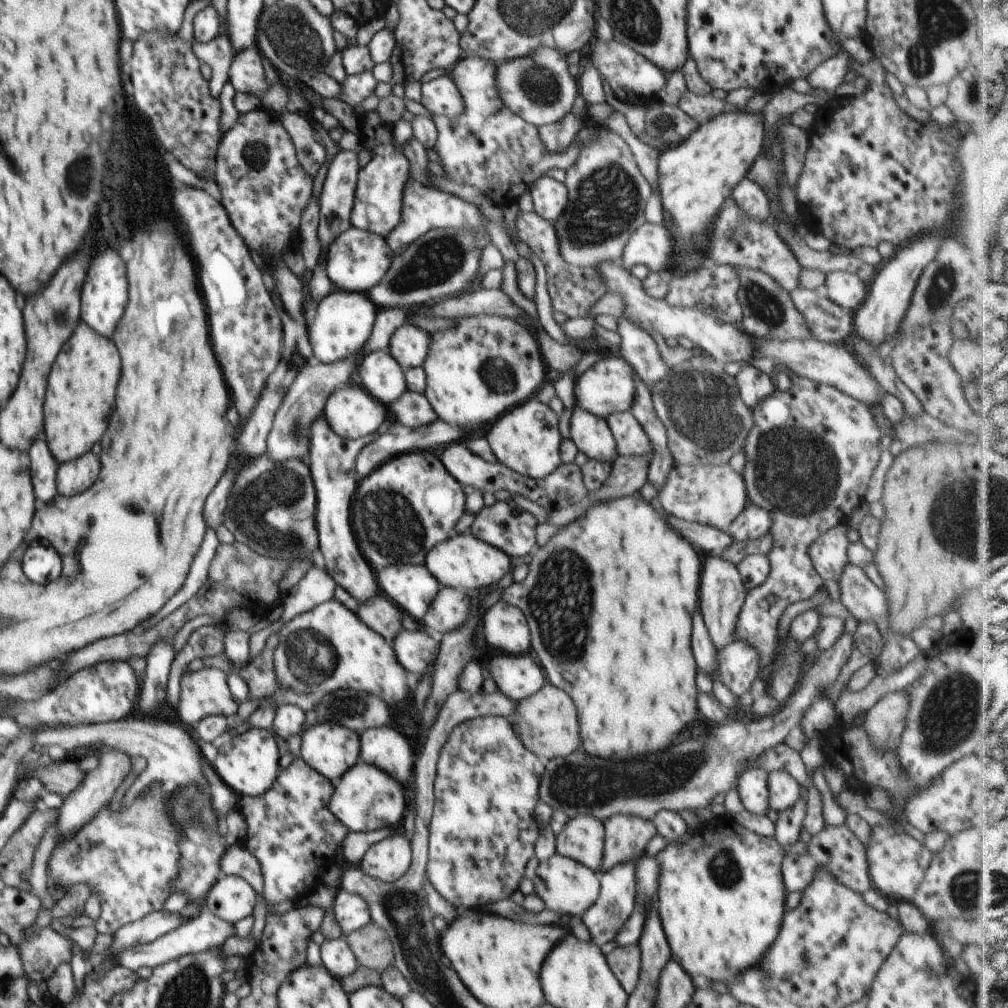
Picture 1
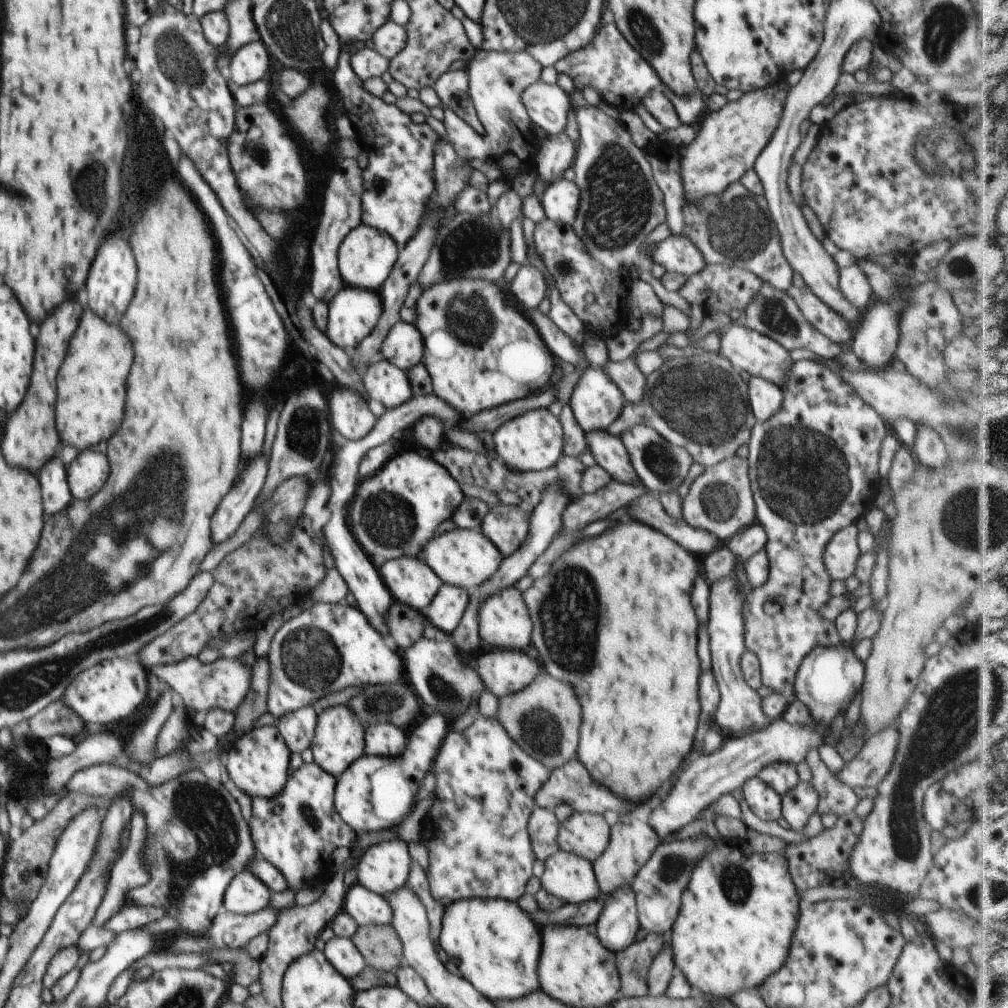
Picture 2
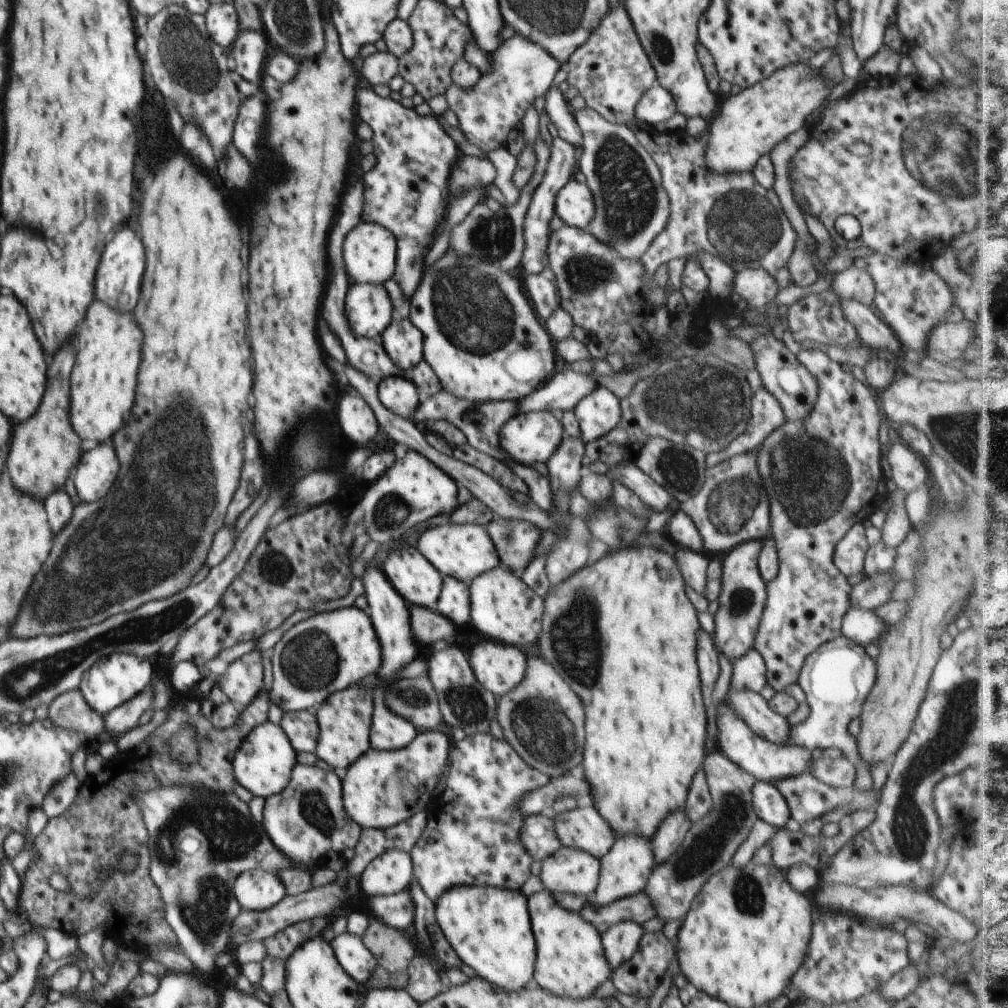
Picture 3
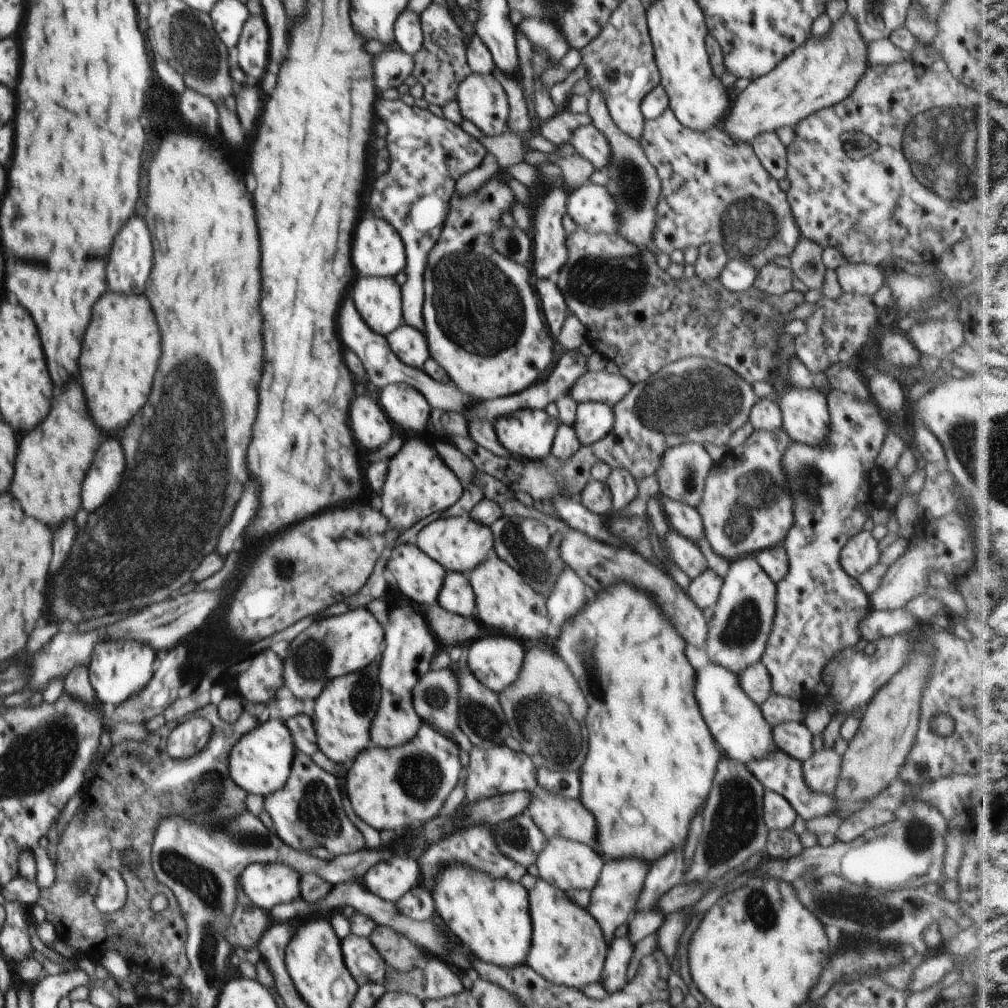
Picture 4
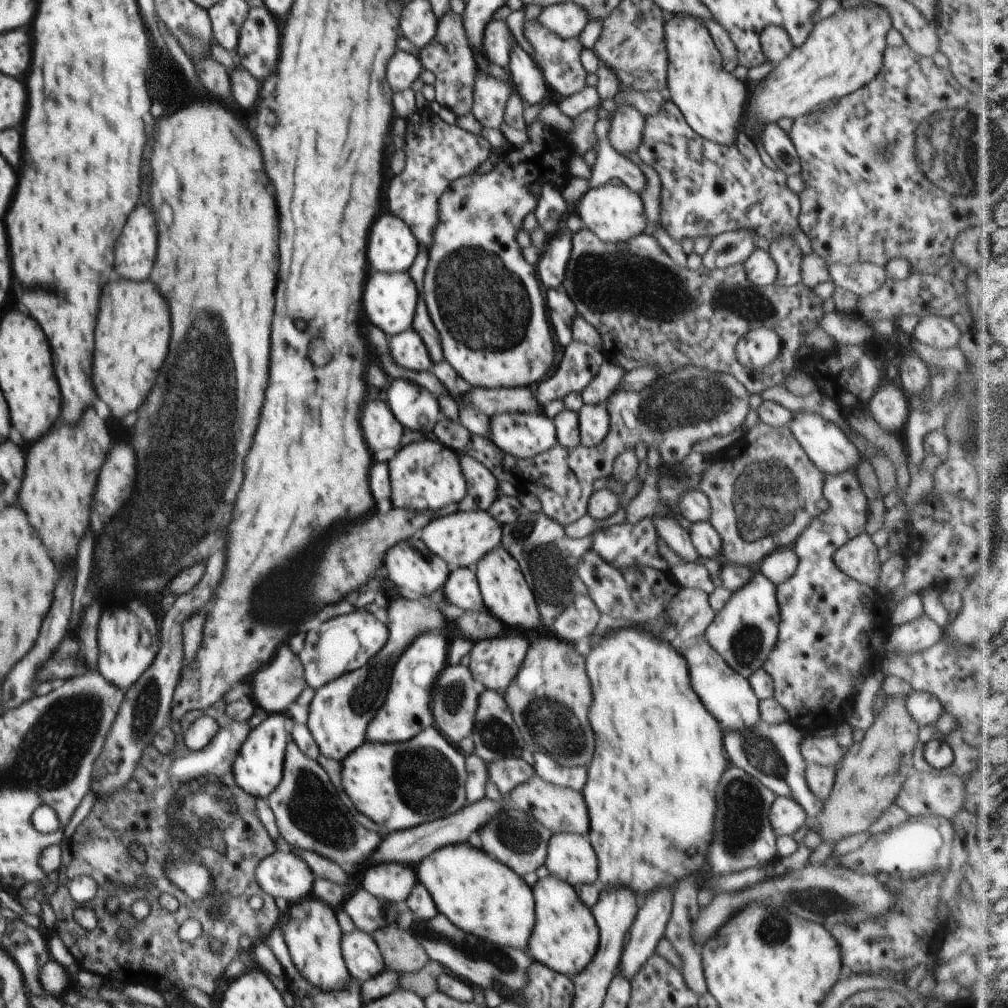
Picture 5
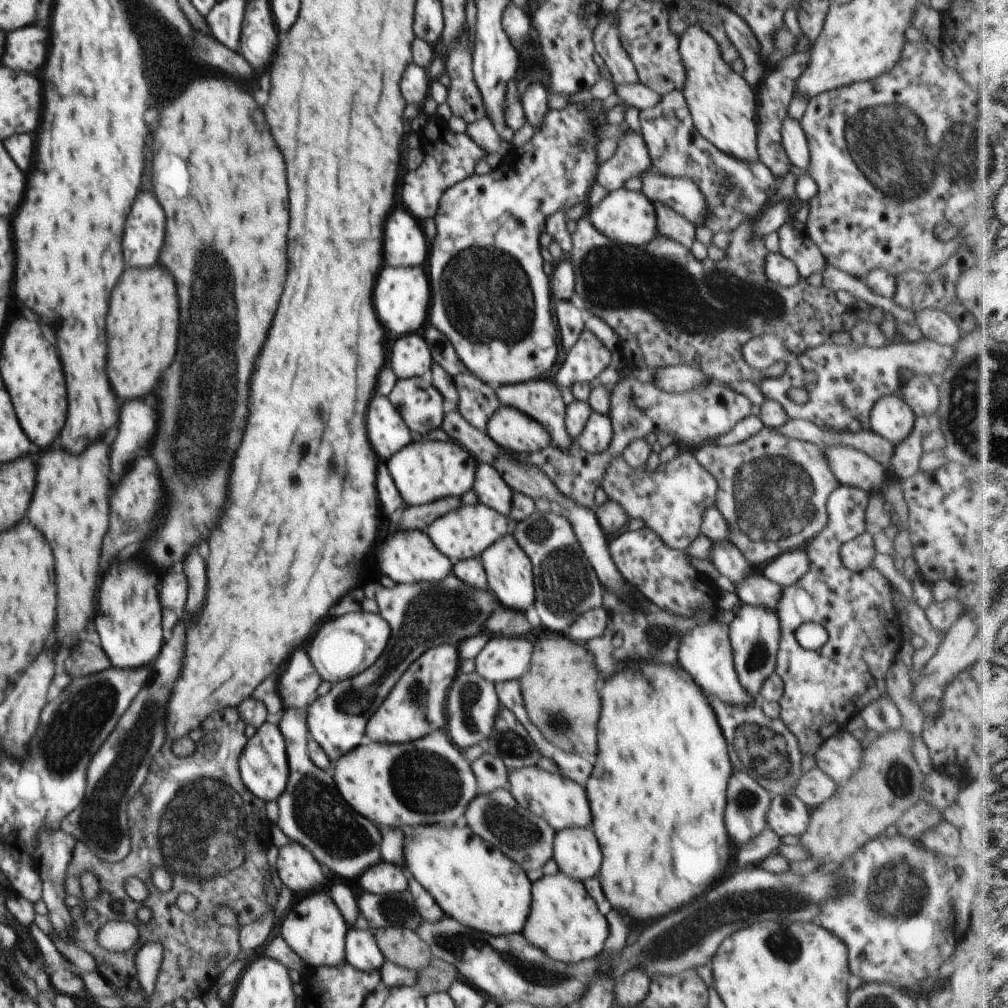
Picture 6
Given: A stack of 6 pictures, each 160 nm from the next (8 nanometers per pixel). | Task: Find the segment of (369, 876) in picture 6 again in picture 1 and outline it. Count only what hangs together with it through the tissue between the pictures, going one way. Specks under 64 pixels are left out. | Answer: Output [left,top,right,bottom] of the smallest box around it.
[359,830,411,883]

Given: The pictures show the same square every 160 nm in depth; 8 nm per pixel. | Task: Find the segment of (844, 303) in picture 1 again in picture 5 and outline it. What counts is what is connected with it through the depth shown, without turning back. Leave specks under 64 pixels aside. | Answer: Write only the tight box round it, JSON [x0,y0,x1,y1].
[827,263,888,297]

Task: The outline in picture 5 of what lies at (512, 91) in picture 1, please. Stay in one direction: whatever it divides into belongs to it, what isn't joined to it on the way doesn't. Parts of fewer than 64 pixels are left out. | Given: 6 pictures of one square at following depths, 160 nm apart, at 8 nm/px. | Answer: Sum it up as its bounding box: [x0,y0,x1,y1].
[588,118,646,194]

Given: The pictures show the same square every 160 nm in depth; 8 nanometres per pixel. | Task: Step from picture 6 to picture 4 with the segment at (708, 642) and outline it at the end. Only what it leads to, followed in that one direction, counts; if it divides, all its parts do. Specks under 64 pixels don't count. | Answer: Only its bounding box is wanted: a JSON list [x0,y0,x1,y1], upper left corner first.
[694,662,778,764]

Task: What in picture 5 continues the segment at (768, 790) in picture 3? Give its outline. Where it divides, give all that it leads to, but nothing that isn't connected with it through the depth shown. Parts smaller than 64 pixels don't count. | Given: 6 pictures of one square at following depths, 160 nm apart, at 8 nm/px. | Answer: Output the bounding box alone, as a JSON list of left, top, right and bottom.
[769,796,806,837]

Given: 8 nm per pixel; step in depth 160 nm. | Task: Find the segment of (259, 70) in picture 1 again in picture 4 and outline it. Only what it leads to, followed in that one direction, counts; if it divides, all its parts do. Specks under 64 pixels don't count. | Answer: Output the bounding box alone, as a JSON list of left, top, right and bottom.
[236,15,270,81]

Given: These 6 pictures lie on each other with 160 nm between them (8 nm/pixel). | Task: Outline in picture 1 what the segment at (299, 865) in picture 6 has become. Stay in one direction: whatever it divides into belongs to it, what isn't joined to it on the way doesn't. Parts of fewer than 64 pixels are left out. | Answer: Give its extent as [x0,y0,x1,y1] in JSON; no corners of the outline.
[204,875,257,924]

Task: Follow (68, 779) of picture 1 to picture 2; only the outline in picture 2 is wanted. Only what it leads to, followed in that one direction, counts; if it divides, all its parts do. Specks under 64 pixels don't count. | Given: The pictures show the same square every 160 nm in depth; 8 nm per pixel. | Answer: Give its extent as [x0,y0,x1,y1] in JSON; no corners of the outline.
[66,764,258,937]

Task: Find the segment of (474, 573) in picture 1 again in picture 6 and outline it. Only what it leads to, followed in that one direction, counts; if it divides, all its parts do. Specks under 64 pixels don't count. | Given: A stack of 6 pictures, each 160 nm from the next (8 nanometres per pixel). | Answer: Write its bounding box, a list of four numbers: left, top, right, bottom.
[426,503,508,565]

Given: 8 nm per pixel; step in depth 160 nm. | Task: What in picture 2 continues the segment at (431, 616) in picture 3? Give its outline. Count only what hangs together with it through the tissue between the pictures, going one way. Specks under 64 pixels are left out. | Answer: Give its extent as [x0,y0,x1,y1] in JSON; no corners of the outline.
[387,601,425,648]

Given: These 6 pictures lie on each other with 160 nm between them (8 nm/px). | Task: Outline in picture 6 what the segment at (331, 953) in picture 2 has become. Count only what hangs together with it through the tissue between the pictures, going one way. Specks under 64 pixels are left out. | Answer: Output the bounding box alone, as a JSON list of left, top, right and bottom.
[345,928,385,971]

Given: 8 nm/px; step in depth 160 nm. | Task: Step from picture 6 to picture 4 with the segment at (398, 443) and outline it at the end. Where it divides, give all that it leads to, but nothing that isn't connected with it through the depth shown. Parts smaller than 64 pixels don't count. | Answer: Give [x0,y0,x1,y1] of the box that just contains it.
[350,396,392,450]

